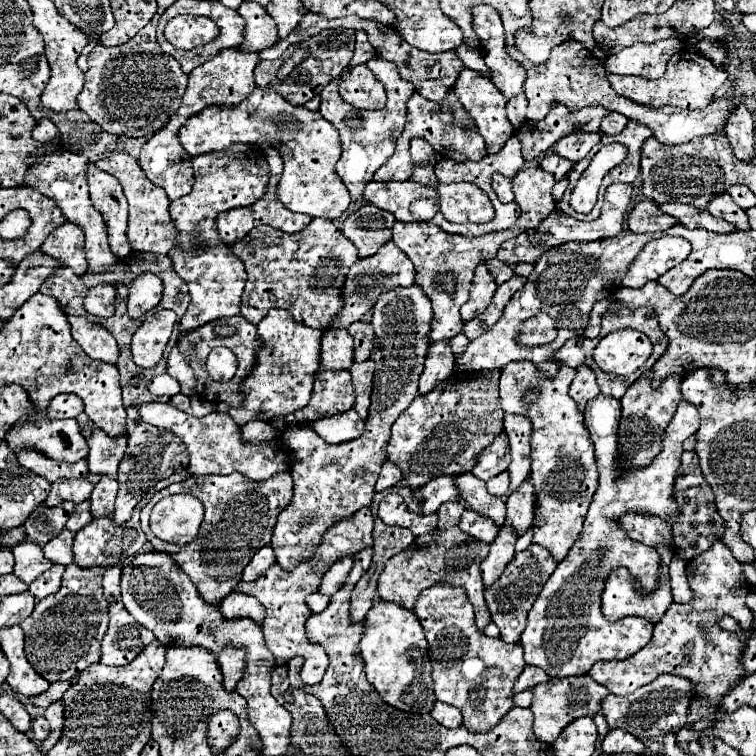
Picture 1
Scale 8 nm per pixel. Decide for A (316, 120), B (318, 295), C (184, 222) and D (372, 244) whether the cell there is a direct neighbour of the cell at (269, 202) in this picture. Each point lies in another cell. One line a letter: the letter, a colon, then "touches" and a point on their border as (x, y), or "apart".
A: touches (278, 184)
B: touches (273, 228)
C: touches (243, 206)
D: apart

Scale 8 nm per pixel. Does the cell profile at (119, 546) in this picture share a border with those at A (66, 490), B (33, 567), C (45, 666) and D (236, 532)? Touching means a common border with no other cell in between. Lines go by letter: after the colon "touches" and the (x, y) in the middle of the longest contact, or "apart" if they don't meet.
A: apart
B: apart
C: touches (88, 568)
D: touches (142, 531)

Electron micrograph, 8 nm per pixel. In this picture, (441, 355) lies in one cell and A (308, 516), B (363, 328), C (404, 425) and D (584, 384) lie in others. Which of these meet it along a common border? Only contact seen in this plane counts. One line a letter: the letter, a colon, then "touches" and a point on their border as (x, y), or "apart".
A: touches (422, 369)
B: apart
C: touches (437, 385)
D: apart

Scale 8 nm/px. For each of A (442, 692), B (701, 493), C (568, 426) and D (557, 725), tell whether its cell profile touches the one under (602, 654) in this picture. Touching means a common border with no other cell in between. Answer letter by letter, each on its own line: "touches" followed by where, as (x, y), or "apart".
A: touches (521, 653)
B: touches (673, 489)
C: touches (589, 505)
D: touches (570, 676)

